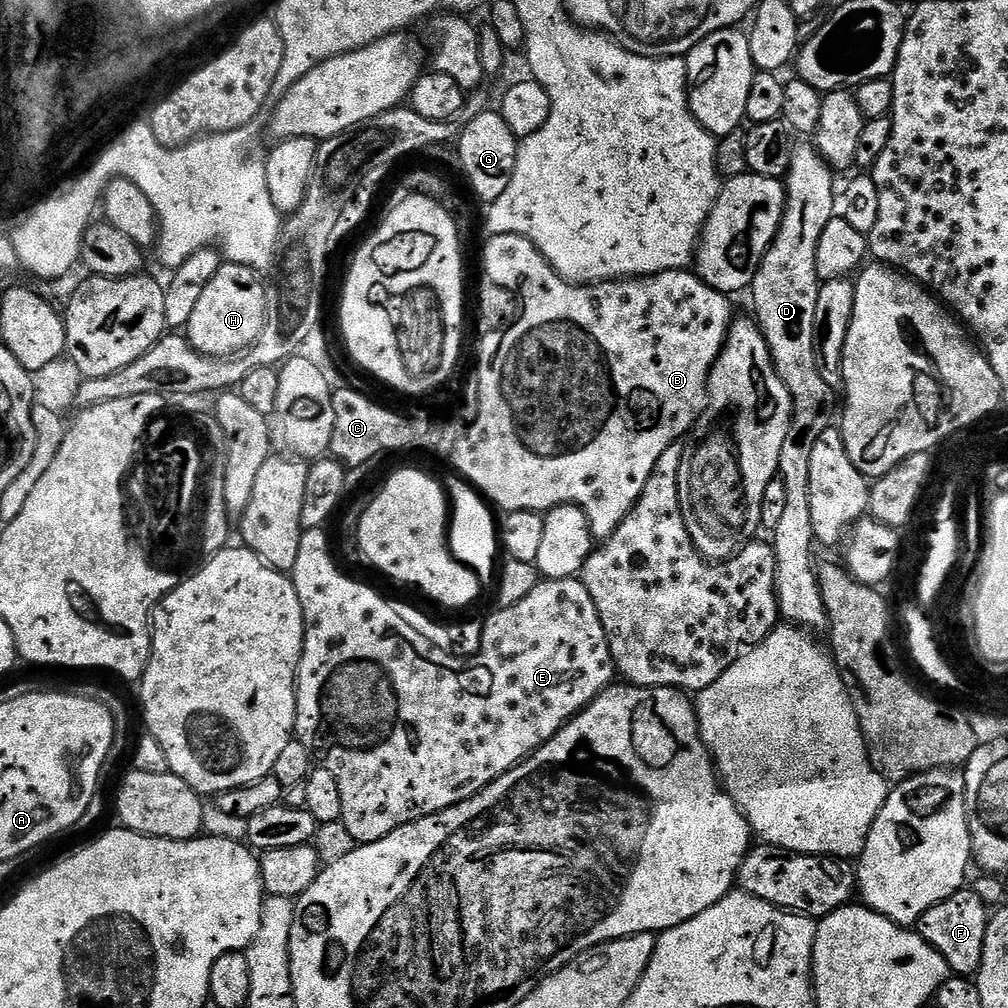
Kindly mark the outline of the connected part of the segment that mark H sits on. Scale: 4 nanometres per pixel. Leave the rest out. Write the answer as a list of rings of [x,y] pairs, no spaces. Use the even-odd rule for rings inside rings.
[[[221,263],[218,274],[210,278],[210,286],[202,290],[194,314],[186,329],[188,341],[204,355],[229,356],[240,352],[260,337],[264,315],[268,313],[266,284],[261,273],[241,264]]]

